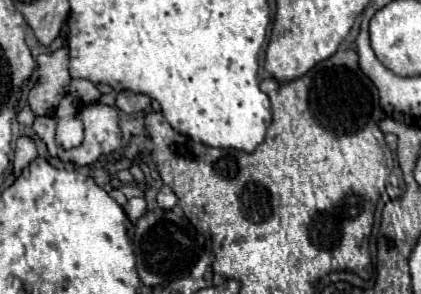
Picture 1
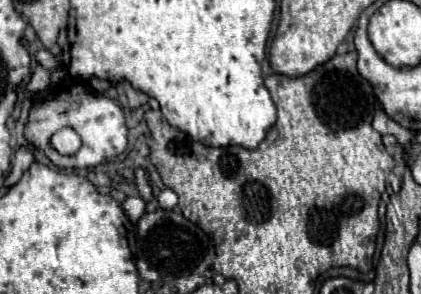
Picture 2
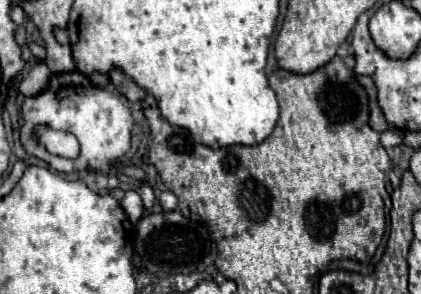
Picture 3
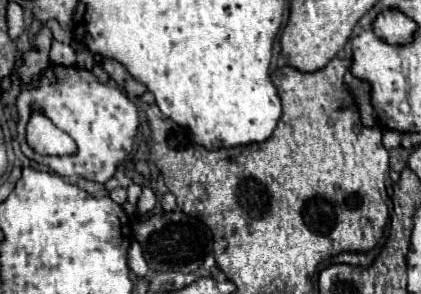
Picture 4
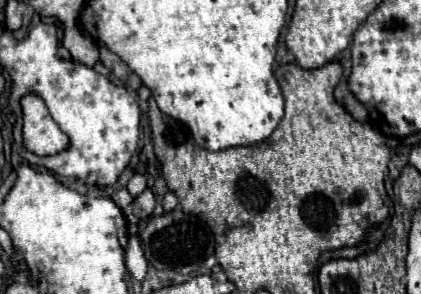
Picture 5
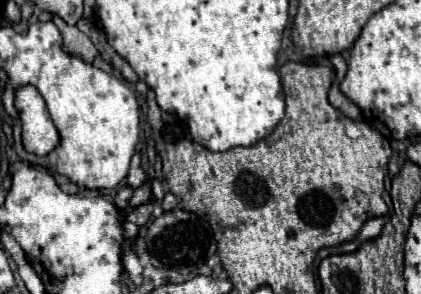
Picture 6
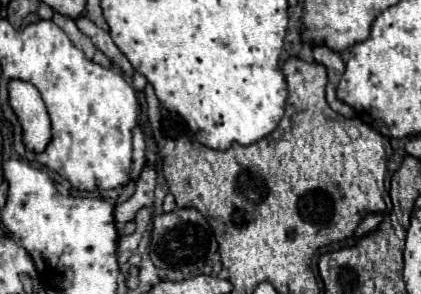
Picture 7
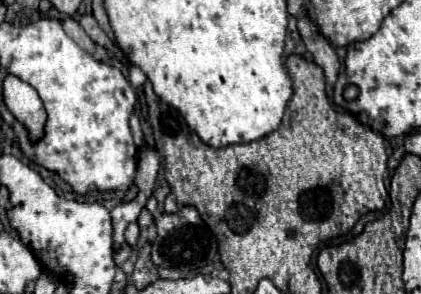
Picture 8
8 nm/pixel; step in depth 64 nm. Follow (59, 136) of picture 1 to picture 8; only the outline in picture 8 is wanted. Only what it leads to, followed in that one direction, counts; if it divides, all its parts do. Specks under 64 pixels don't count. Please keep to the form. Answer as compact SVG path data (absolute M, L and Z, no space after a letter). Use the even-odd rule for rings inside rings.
M8 76L4 80L4 102L16 120L26 126L30 140L38 142L44 136L46 124L46 110L38 92L24 80Z

